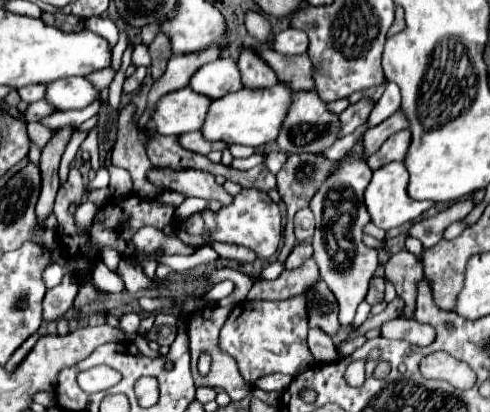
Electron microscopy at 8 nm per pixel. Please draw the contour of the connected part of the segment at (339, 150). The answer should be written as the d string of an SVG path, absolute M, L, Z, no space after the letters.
M364 126L362 128L358 128L354 134L350 134L350 136L344 136L344 138L340 138L340 140L336 140L328 150L322 150L322 152L318 152L320 156L328 156L328 158L332 158L332 160L338 160L338 158L342 158L352 146L354 146L354 140L356 140L356 136L360 136L364 132Z

